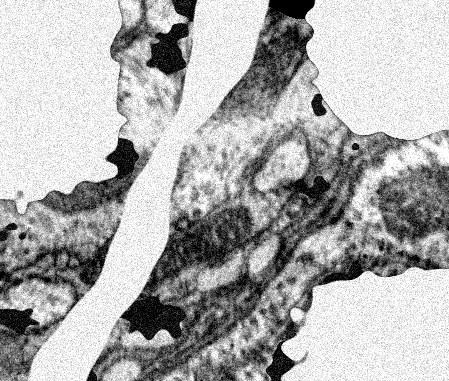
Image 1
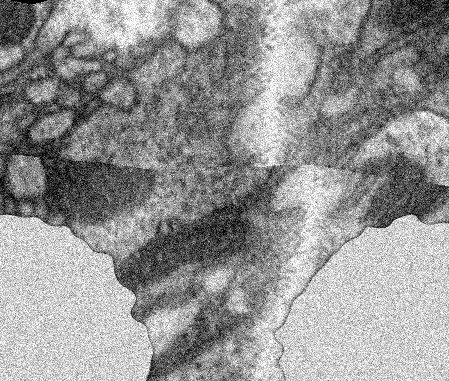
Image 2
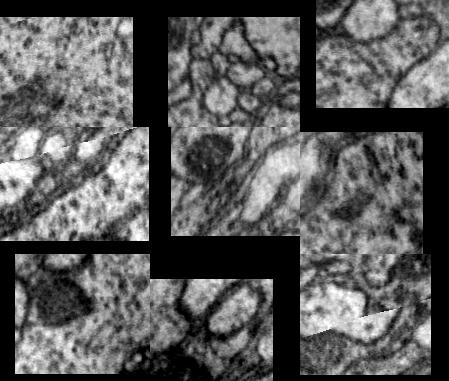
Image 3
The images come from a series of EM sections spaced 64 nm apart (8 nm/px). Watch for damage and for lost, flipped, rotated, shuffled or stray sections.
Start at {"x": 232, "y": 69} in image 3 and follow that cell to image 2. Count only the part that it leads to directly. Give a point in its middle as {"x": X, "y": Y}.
{"x": 67, "y": 69}

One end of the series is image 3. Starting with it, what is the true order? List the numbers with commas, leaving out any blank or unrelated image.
3, 2, 1

